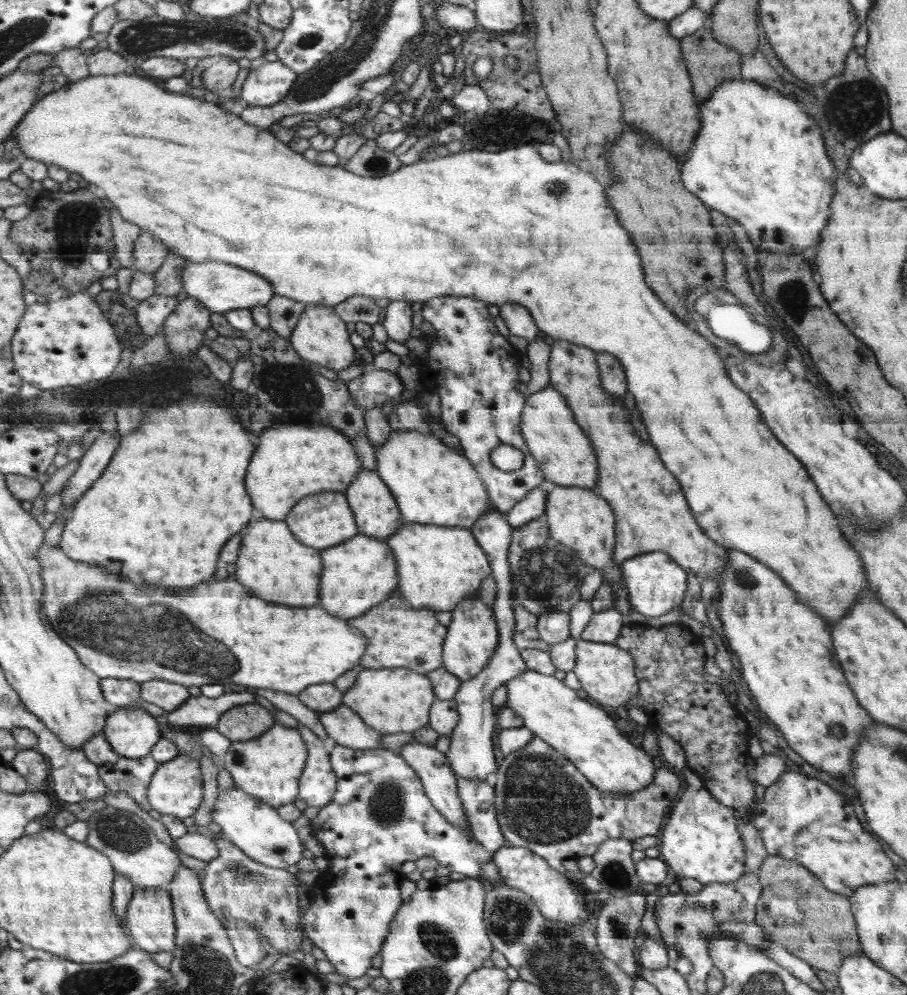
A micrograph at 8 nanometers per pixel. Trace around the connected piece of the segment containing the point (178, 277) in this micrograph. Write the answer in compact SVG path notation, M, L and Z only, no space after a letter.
M170 252L166 263L157 271L157 294L177 296L185 290L185 271L191 259Z

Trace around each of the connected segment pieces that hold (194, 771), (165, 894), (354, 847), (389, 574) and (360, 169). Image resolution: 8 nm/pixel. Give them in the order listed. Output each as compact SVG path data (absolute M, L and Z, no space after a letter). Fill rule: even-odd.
M181 755L171 762L161 764L149 789L149 801L153 809L162 812L163 815L178 816L182 820L193 821L205 804L205 774L201 760Z
M136 888L129 906L127 924L138 947L156 952L175 952L177 949L178 923L174 908L174 900L167 888L144 889Z
M337 745L334 750L330 752L332 756L332 762L334 769L337 771L338 778L338 791L333 795L333 800L329 802L329 805L324 806L318 816L313 820L310 820L310 827L312 827L312 836L314 839L318 840L321 847L324 849L324 857L329 862L328 870L326 873L326 878L322 882L320 888L312 888L308 891L310 906L304 914L306 934L308 938L312 940L313 944L320 948L324 954L326 954L326 962L330 962L336 970L336 974L340 976L345 976L346 978L362 978L366 974L366 970L372 966L372 958L380 952L382 944L385 944L384 938L389 936L390 930L392 929L393 919L396 914L400 912L398 908L404 904L402 898L400 897L400 884L405 880L405 876L401 873L401 864L406 861L416 861L418 858L424 858L424 856L430 856L434 860L438 861L440 866L446 866L451 872L460 872L469 878L479 878L482 866L488 864L492 860L492 854L488 853L486 849L477 840L472 840L466 830L459 828L458 826L453 826L449 820L445 819L445 816L433 806L432 800L428 795L425 794L424 784L421 782L420 776L417 772L402 759L402 756L395 754L392 750L382 749L382 750L356 750L354 747L346 747Z
M359 532L356 537L345 541L342 546L330 550L322 549L322 558L326 558L326 570L322 570L322 602L324 610L330 610L336 618L354 618L368 612L372 606L384 602L398 584L396 564L390 554L390 548Z
M367 139L342 167L356 175L376 177L390 174L398 170L401 165L394 151L381 149L374 139Z

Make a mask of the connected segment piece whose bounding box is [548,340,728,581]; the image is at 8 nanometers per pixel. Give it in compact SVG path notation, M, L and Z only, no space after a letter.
M568 340L551 343L549 386L562 394L577 423L589 436L594 454L598 454L598 470L602 470L595 490L614 506L614 514L618 514L614 562L622 565L641 554L660 551L669 554L686 570L720 581L724 565L728 563L726 548L713 542L701 529L692 511L688 510L688 499L684 498L680 484L664 468L654 446L644 444L634 434L624 414L626 408L622 406L622 399L610 396L602 388L596 352Z

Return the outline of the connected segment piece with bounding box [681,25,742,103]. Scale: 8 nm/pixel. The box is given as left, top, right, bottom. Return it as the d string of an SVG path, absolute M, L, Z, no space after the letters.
M710 26L699 28L696 32L682 37L682 54L685 55L686 66L689 66L690 76L694 78L694 93L697 94L698 102L704 103L710 93L722 81L728 79L742 79L740 74L741 56L736 49L718 41L713 36Z

